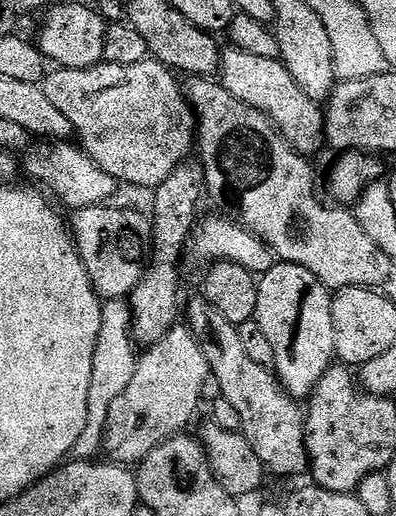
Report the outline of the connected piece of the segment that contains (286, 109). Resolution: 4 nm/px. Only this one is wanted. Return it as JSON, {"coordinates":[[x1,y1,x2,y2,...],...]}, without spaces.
{"coordinates":[[229,47,220,57,219,83,224,85,238,102,246,102,246,106,254,106,254,110,268,117,276,131,284,137,286,143,301,156,309,158,319,150,324,139,324,116,317,101,302,94,302,86,294,82,290,70,279,60,258,58,254,54,246,54,246,50]]}

